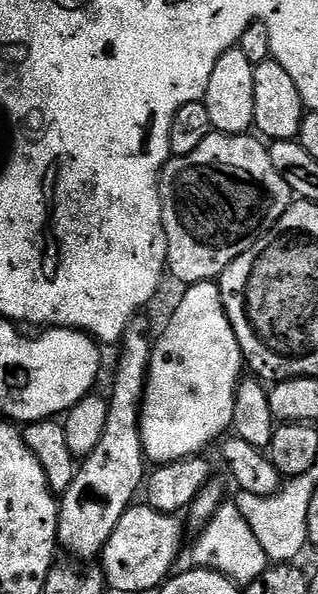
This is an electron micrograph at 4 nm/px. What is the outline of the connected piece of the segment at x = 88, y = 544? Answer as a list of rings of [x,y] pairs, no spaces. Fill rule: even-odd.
[[[136,317],[128,325],[126,333],[121,340],[123,356],[119,359],[119,368],[115,371],[115,384],[111,387],[111,395],[107,399],[109,417],[105,417],[105,433],[101,433],[101,441],[97,441],[97,449],[89,453],[78,464],[73,485],[61,496],[59,505],[59,541],[58,546],[63,547],[71,555],[76,555],[79,561],[95,561],[103,554],[103,547],[113,537],[113,529],[117,529],[117,521],[136,502],[135,494],[140,494],[145,483],[145,476],[149,471],[146,455],[143,454],[141,429],[139,428],[139,412],[143,409],[143,391],[147,387],[147,366],[151,360],[153,346],[153,331],[147,328],[143,317]]]

